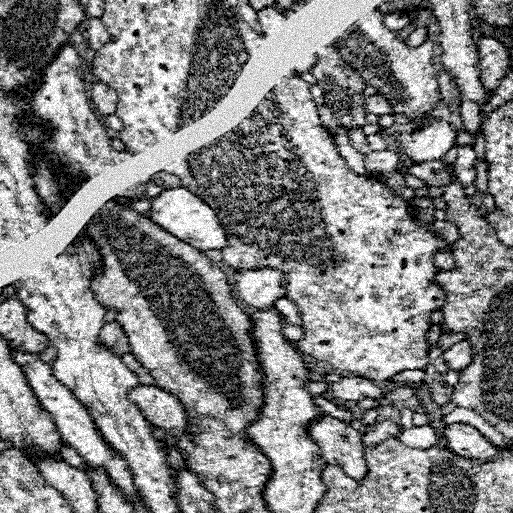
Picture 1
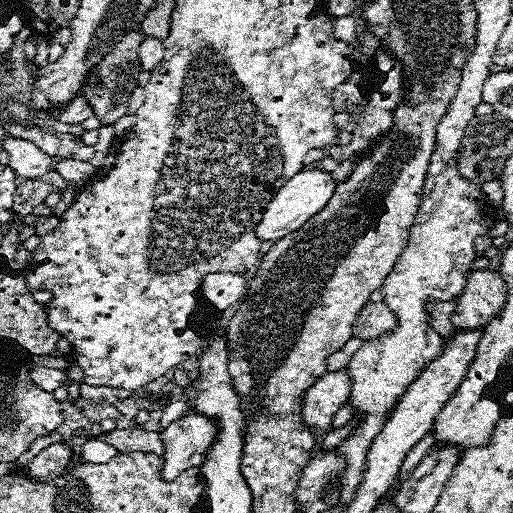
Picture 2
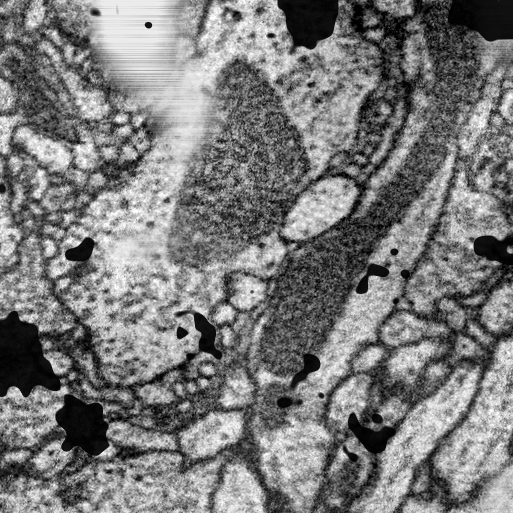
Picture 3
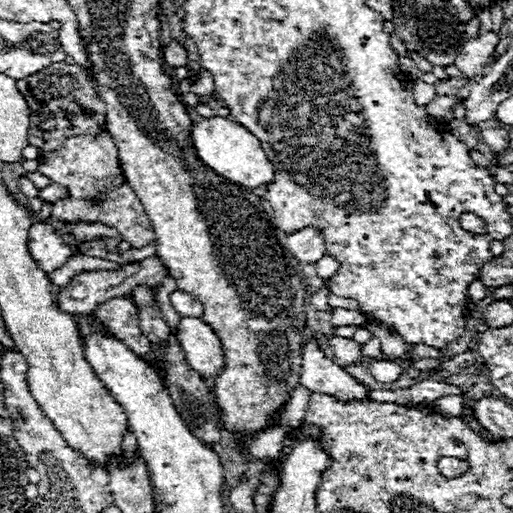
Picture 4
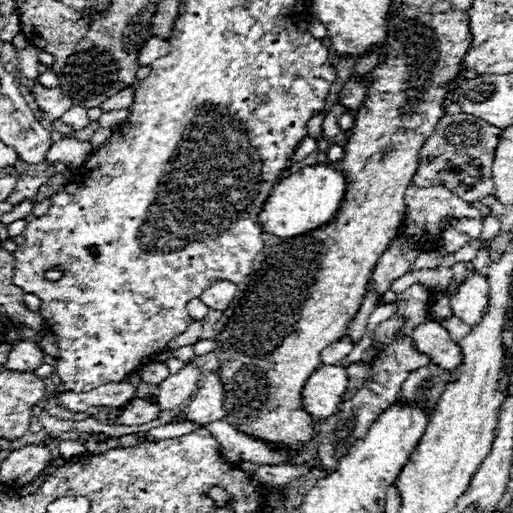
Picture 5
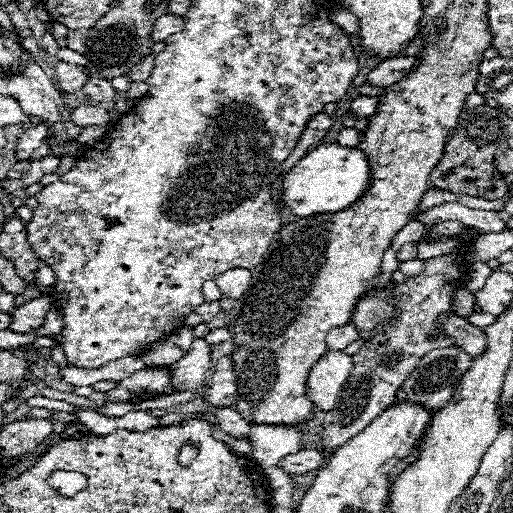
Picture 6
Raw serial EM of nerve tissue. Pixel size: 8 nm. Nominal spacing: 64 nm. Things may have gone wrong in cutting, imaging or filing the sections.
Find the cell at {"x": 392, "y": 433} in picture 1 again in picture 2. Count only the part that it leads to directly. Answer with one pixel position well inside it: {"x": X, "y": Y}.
{"x": 131, "y": 440}

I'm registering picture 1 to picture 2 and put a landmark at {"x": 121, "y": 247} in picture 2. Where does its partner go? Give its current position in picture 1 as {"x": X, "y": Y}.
{"x": 358, "y": 233}

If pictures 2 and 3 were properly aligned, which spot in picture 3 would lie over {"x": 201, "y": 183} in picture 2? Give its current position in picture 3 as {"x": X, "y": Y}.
{"x": 228, "y": 176}

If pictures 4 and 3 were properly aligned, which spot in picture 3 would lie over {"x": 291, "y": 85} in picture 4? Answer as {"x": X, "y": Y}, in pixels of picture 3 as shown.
{"x": 269, "y": 137}

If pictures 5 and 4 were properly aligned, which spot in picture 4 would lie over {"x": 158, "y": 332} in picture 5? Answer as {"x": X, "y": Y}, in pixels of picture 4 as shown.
{"x": 365, "y": 291}

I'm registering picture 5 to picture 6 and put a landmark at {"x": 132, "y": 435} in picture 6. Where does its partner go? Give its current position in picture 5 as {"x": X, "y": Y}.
{"x": 127, "y": 454}

